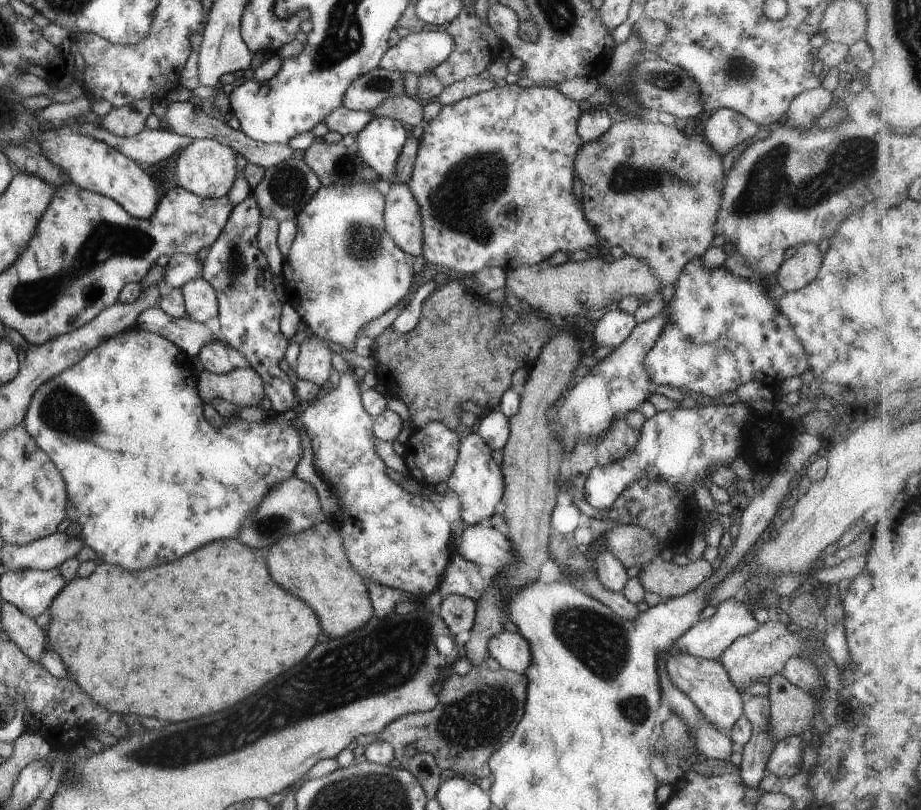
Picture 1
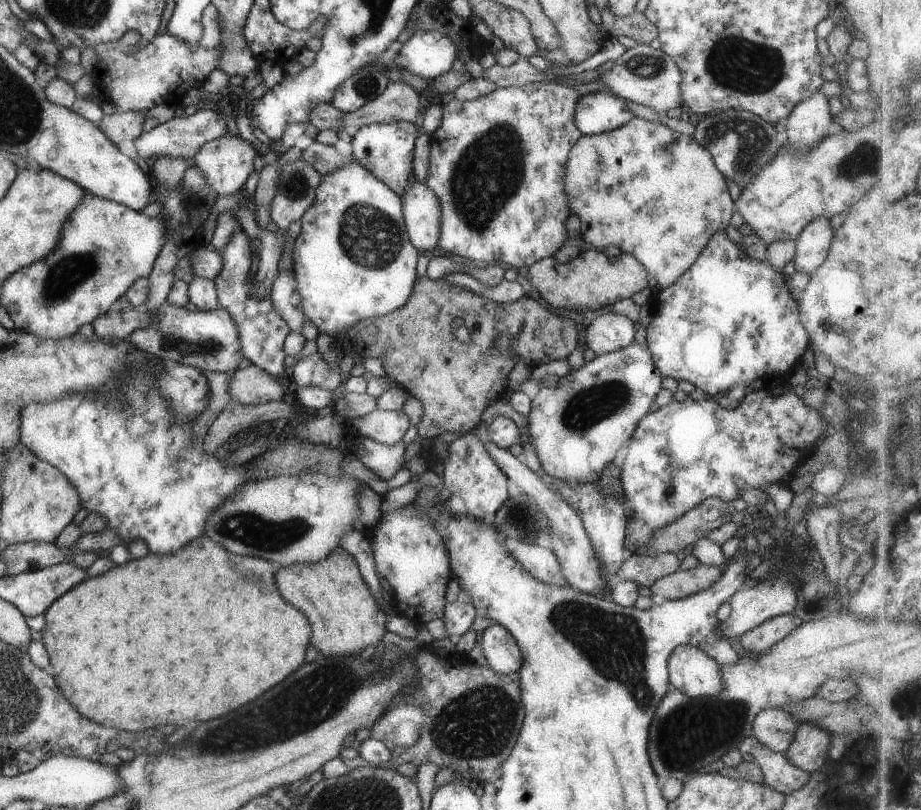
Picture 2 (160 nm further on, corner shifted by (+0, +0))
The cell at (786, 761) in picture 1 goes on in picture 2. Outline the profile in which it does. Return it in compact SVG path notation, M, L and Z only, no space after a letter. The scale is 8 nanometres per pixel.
M811 723L797 724L795 736L787 747L785 757L797 768L811 773L819 770L827 760L829 734Z

